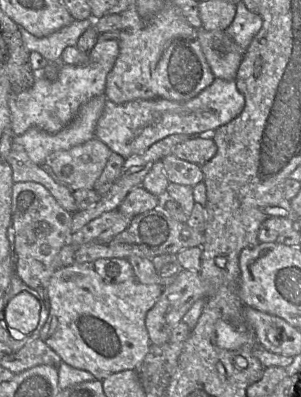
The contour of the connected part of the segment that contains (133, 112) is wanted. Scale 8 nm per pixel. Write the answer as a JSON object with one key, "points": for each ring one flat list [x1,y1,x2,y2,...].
{"points":[[219,78,196,97,185,102,160,98,116,104,107,100,97,123,95,137,111,151,127,159,145,153,153,144,170,135,195,137,211,134,239,116,244,106,244,95,237,89,235,80]]}

